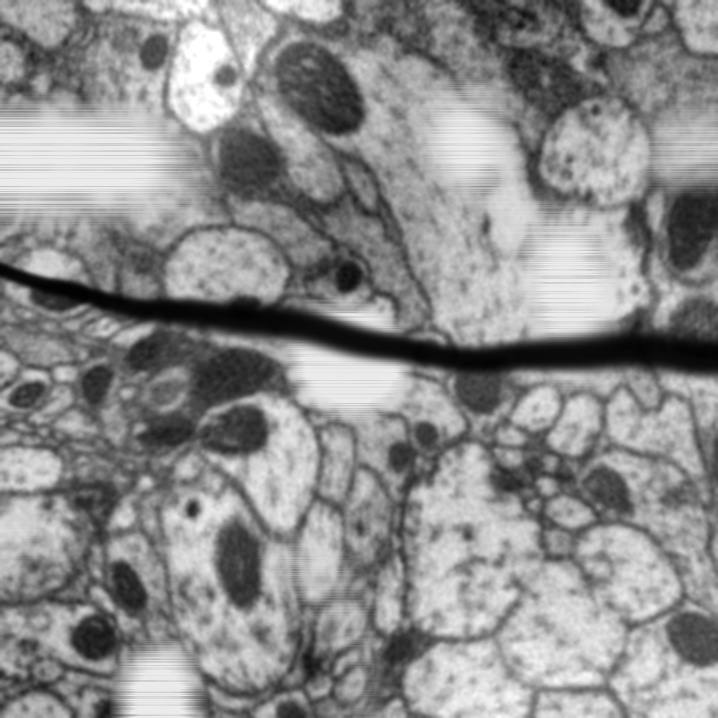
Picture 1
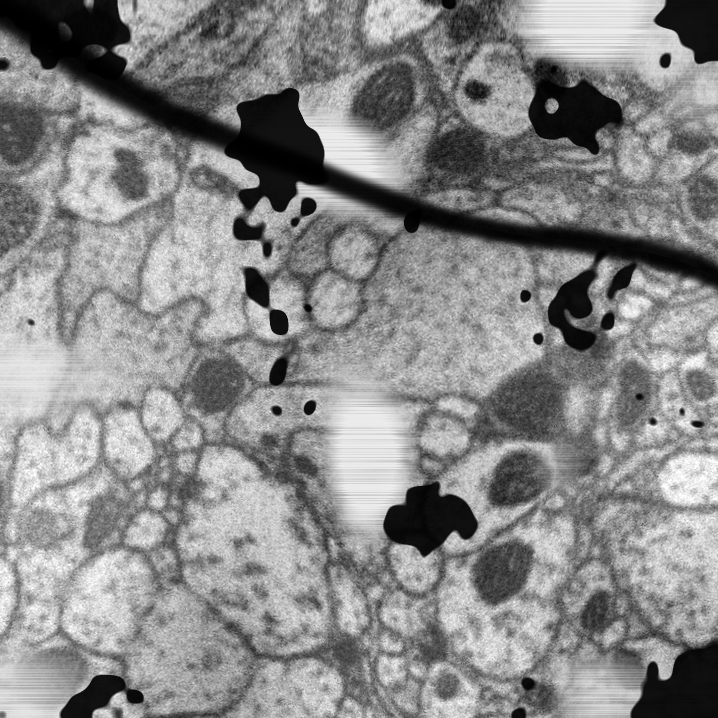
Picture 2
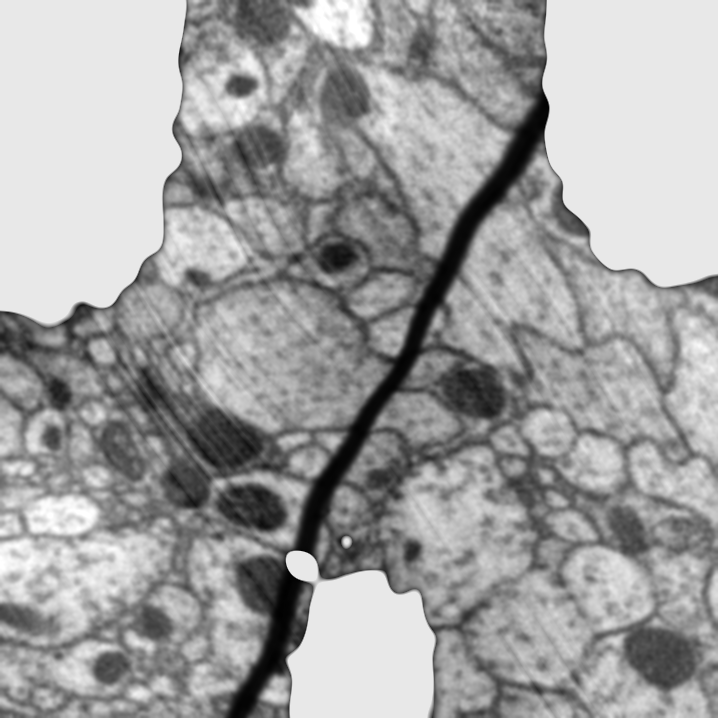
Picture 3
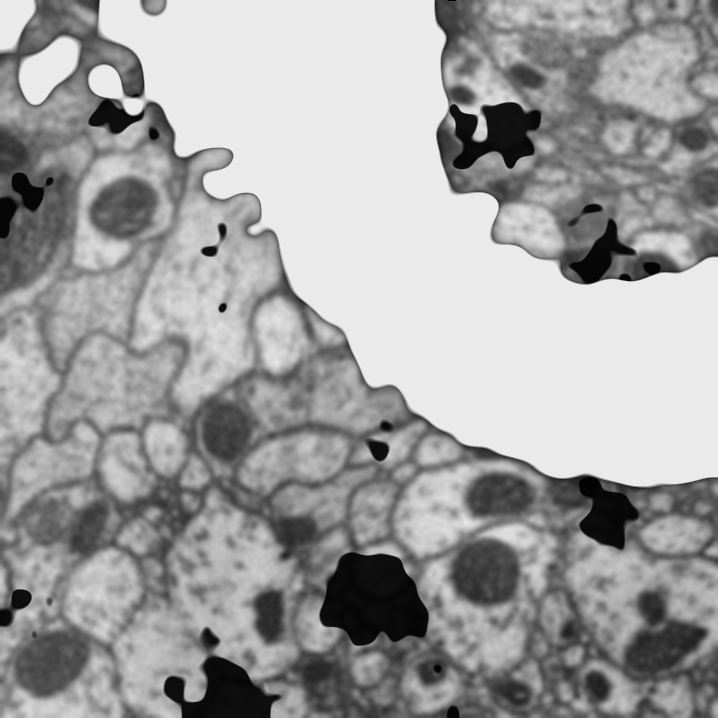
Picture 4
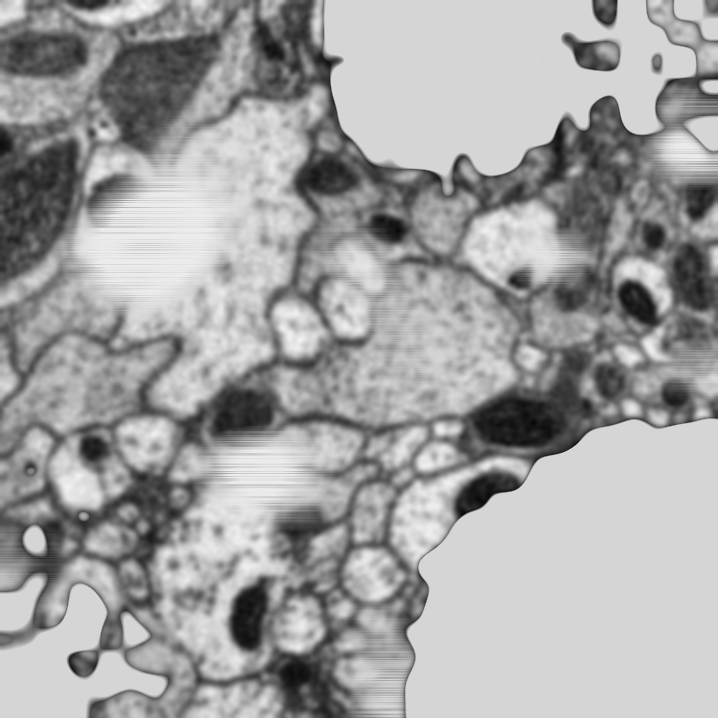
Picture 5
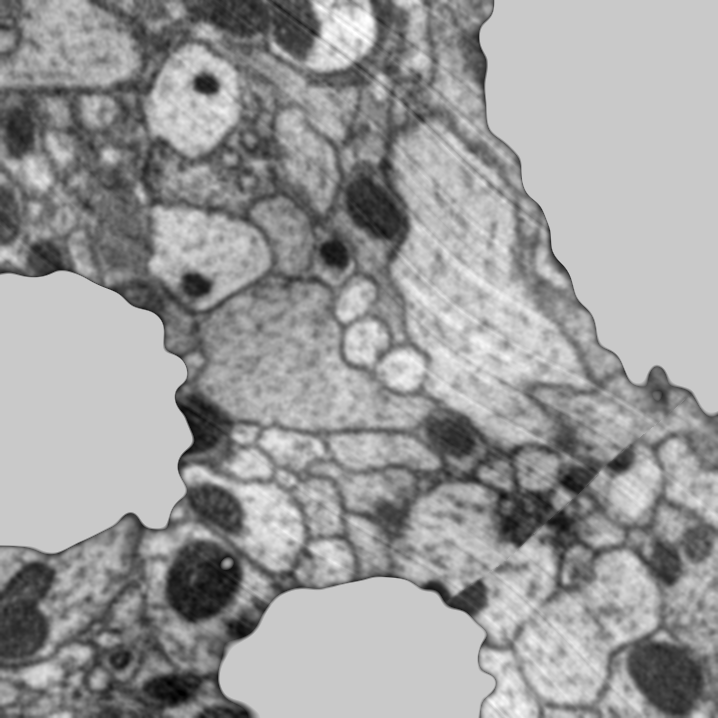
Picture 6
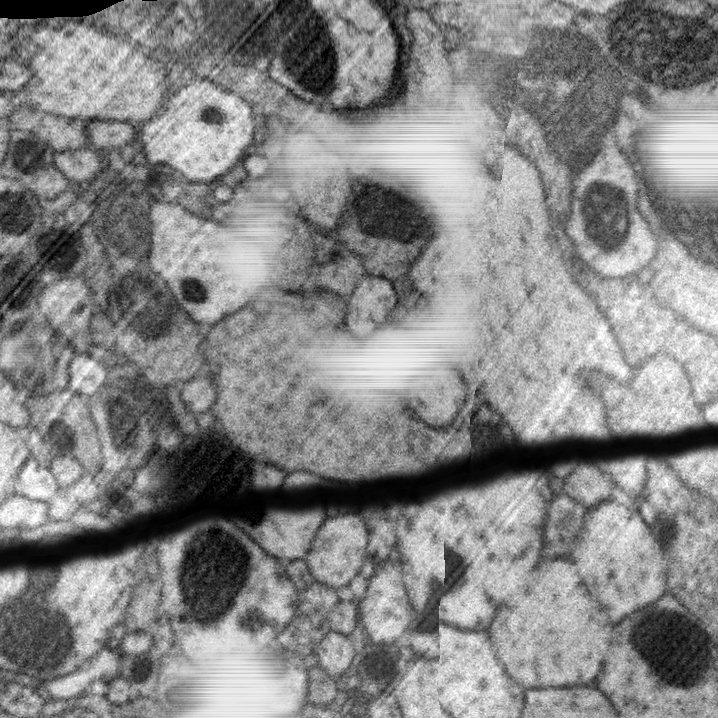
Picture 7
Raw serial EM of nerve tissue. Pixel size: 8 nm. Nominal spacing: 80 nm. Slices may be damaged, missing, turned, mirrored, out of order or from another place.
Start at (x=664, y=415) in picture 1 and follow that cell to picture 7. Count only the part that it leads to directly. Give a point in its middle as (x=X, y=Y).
(x=702, y=456)

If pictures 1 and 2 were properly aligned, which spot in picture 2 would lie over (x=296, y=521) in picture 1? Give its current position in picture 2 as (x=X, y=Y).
(x=449, y=546)

